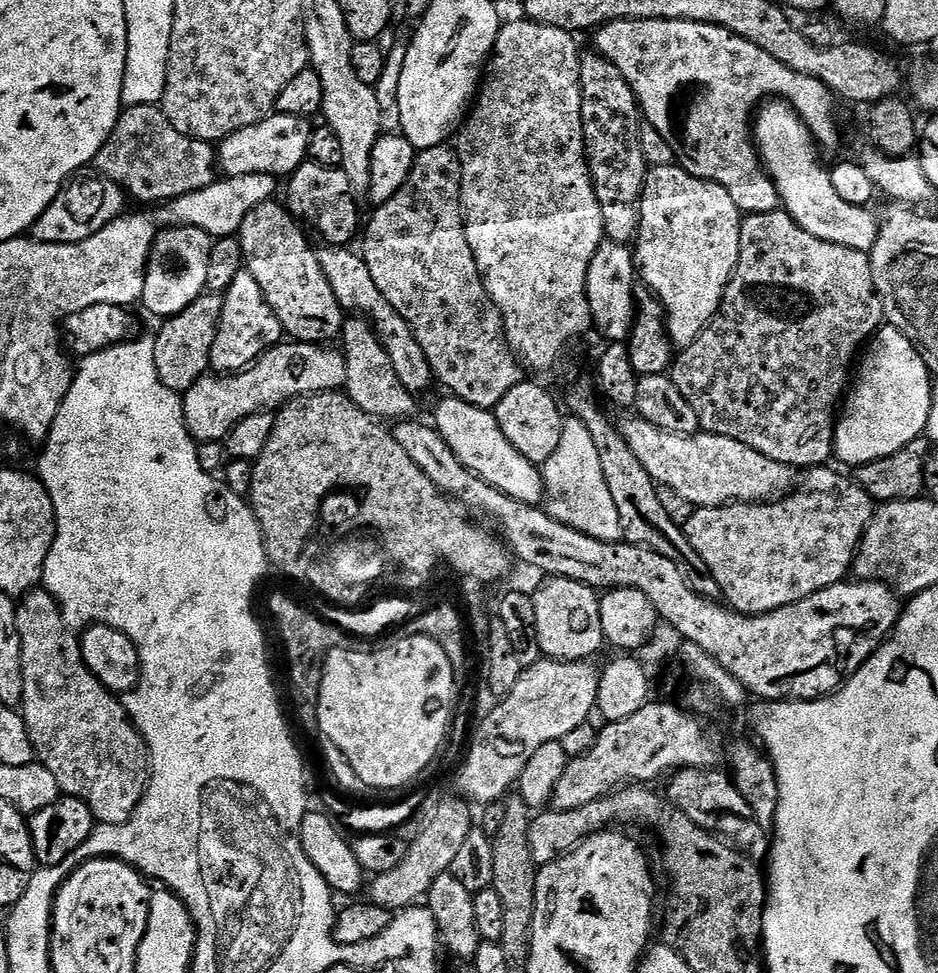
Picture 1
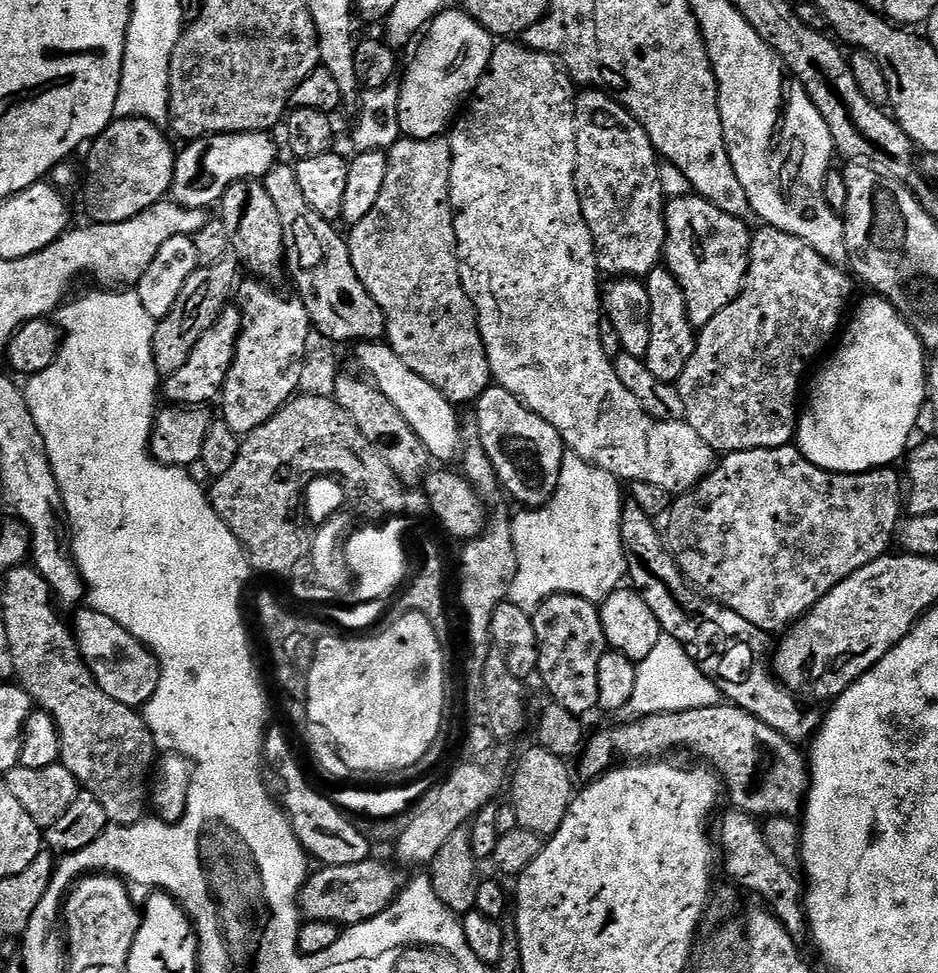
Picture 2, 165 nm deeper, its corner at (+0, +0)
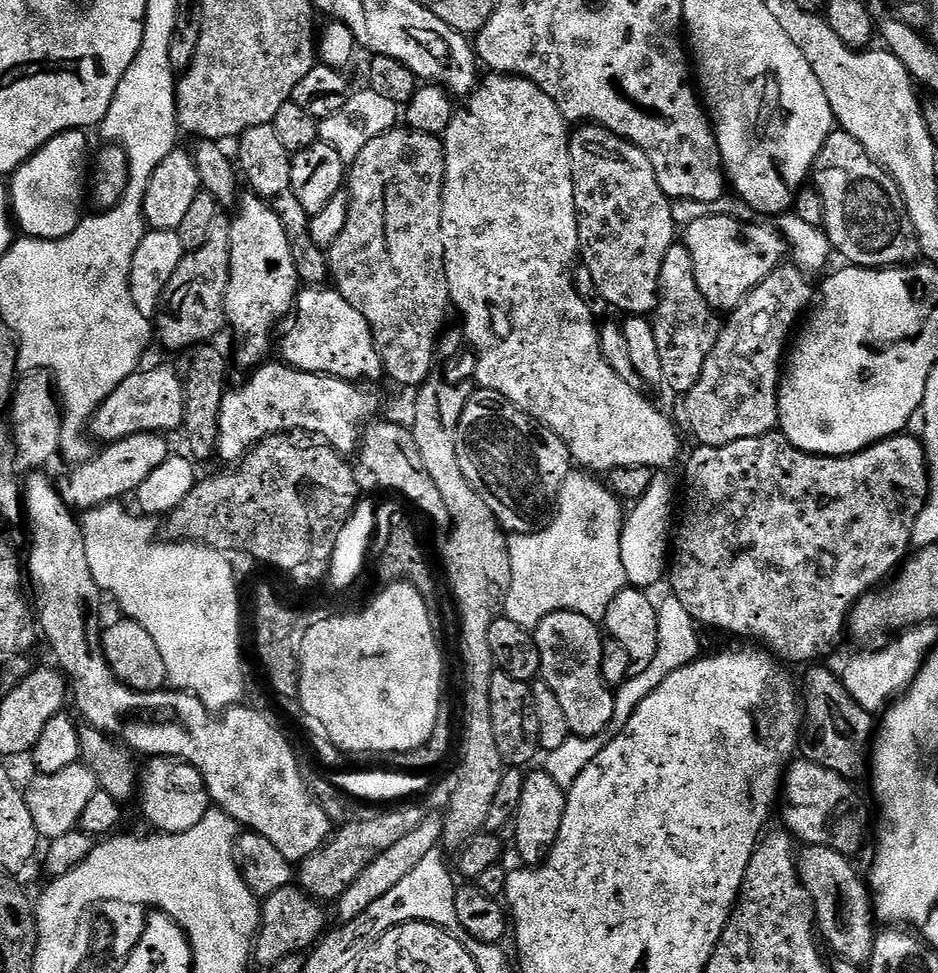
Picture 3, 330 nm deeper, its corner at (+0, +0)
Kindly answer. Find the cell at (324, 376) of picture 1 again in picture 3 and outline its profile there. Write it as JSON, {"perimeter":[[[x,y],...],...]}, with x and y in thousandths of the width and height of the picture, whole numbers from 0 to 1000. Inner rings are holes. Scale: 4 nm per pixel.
{"perimeter":[[[152,444],[118,453],[97,473],[71,482],[74,485],[69,487],[68,494],[62,497],[66,512],[78,524],[93,524],[104,522],[108,518],[131,515],[131,510],[140,511],[151,495],[156,495],[156,491],[179,472],[179,452],[178,447],[168,444]]]}

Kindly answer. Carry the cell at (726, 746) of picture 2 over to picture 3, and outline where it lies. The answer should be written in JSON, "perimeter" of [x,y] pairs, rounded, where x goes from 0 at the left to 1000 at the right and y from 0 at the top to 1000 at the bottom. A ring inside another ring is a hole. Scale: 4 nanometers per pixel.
{"perimeter":[[[860,779],[845,780],[836,794],[834,807],[834,830],[836,826],[835,850],[843,855],[854,868],[881,869],[893,874],[900,880],[912,881],[912,876],[921,872],[921,862],[926,862],[925,835],[913,815],[914,807],[898,795],[889,795],[889,791],[881,791],[881,787],[872,787],[872,783],[864,783]]]}

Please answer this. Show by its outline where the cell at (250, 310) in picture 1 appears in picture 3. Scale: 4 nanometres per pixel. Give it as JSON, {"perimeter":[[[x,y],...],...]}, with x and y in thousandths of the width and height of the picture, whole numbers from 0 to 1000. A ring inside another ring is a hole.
{"perimeter":[[[156,378],[141,382],[139,388],[134,388],[134,393],[125,397],[122,405],[117,405],[117,409],[113,409],[113,413],[98,427],[96,444],[103,453],[107,451],[111,452],[109,454],[118,454],[129,452],[131,448],[142,448],[152,444],[183,446],[187,440],[188,443],[195,441],[199,411],[196,407],[197,392],[191,385],[188,387],[188,382],[183,378]]]}

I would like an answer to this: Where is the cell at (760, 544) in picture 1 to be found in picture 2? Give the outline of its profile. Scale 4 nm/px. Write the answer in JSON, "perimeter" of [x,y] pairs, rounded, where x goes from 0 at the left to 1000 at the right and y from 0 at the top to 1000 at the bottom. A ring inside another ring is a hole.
{"perimeter":[[[849,458],[778,465],[769,473],[772,474],[769,477],[767,474],[746,496],[741,497],[733,506],[724,507],[717,513],[716,521],[710,530],[710,535],[712,534],[710,558],[722,582],[725,583],[725,588],[743,608],[765,621],[773,621],[778,627],[783,627],[783,631],[791,631],[795,639],[804,639],[804,643],[808,643],[817,651],[832,652],[843,645],[869,621],[881,615],[881,610],[885,610],[885,606],[889,606],[893,598],[906,594],[910,586],[919,586],[919,582],[932,578],[937,571],[948,570],[950,563],[947,562],[950,561],[951,555],[953,559],[962,542],[962,527],[966,522],[966,502],[962,496],[961,486],[958,489],[954,485],[956,483],[954,480],[930,481],[926,485],[886,485],[868,479],[868,475],[860,473]]]}

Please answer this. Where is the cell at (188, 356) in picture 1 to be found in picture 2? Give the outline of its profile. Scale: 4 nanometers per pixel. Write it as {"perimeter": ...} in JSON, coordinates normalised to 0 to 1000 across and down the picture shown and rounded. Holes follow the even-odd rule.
{"perimeter":[[[245,261],[237,265],[237,269],[216,272],[207,282],[203,282],[194,302],[190,302],[190,310],[186,310],[186,319],[171,328],[164,339],[164,376],[172,387],[178,388],[194,380],[194,375],[203,369],[203,364],[207,364],[211,347],[215,347],[215,343],[220,343],[220,339],[232,331],[237,319],[244,316],[257,287],[256,280],[258,281],[256,268]]]}

